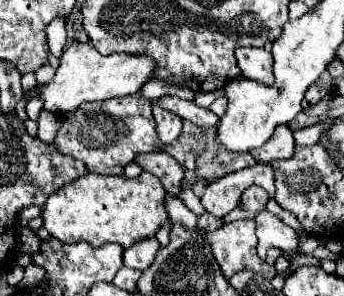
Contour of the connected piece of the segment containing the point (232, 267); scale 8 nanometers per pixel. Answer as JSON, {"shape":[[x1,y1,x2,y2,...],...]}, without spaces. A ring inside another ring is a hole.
{"shape":[[235,220,223,224,219,230,209,232,207,240,225,278,231,278,235,270,243,268,251,268,253,272,263,274,267,280,271,280,277,274,277,270,271,264,257,256,255,220]]}

